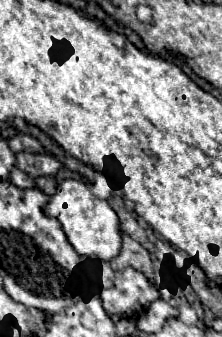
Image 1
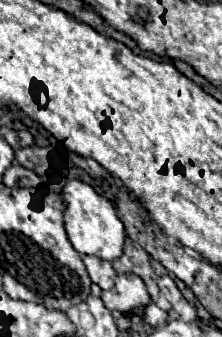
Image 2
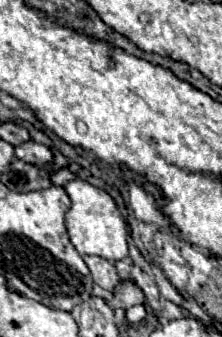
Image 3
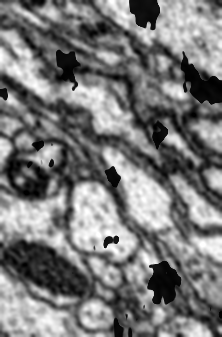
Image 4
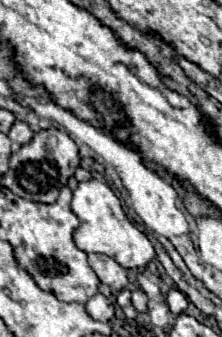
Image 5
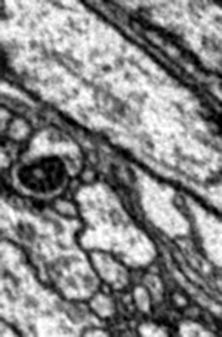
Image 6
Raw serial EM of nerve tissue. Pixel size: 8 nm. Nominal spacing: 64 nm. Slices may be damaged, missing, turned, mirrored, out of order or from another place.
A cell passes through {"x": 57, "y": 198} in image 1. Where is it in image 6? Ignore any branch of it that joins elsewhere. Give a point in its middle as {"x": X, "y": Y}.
{"x": 107, "y": 227}

